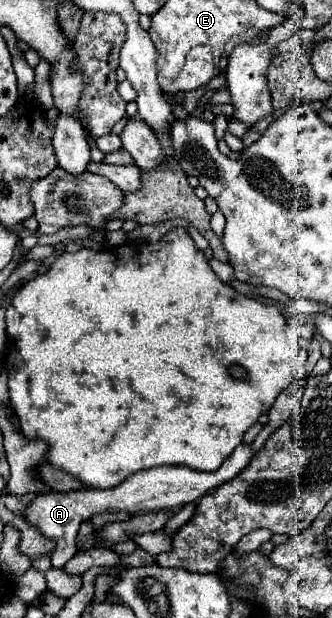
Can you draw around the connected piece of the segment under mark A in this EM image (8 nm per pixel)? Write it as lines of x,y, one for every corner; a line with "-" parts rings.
240,445
224,465
216,473
196,473
194,469
186,467
156,467
148,471
136,473
136,477
128,477
124,483
120,483
114,489
78,489
78,491
68,491
68,493
40,493
24,511
24,519
38,527
46,537
56,539
56,551
51,556
51,566
63,568
68,559
76,553
76,538
78,527
82,521
98,515
98,513
152,513
152,511
162,511
168,507
178,507
192,503
206,495
208,491
216,489
218,485
234,479
252,459
252,449
250,445

